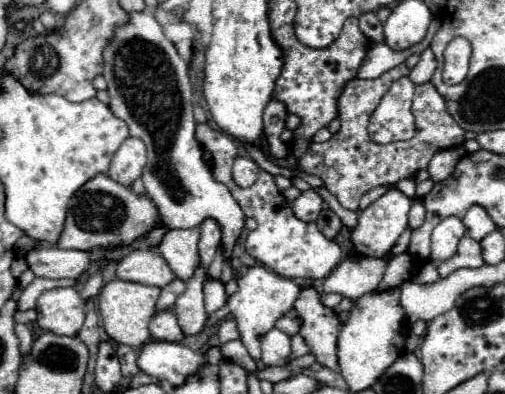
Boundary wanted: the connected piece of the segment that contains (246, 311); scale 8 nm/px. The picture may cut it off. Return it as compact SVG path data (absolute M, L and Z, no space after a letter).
M262 265L246 267L246 271L242 275L236 275L236 283L238 283L238 291L234 295L230 295L226 305L214 313L214 321L232 315L236 325L238 325L240 341L248 349L250 357L258 361L260 359L260 339L276 325L276 321L280 317L284 317L292 311L294 301L296 301L298 291L300 291L300 285L294 283L292 279L286 279L286 277L280 277L278 273L272 273L270 269L266 269Z

